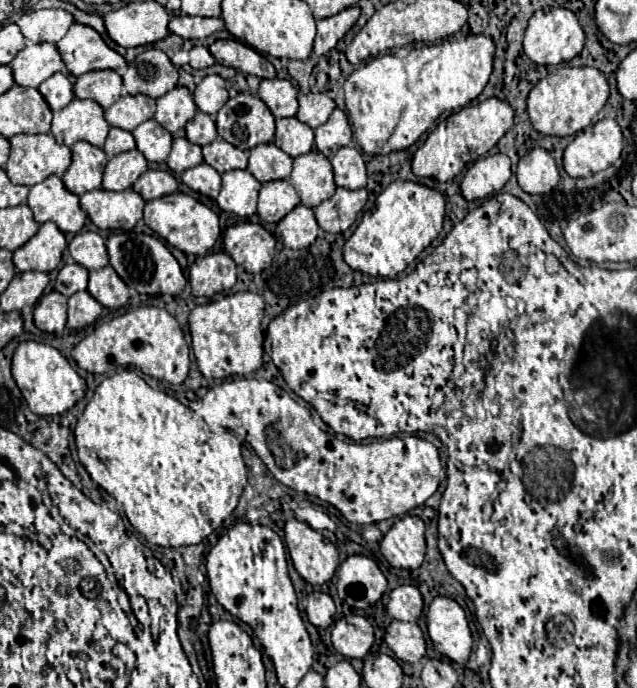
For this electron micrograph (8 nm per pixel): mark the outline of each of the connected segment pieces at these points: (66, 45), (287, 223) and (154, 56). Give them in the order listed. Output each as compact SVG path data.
M71 24L57 44L57 50L71 76L81 76L91 70L117 70L125 66L125 60L107 48L95 30L83 24Z
M299 204L295 206L283 220L277 222L277 232L283 238L283 244L291 250L303 250L309 248L317 240L317 220L313 216L313 210Z
M149 48L127 66L123 74L123 88L129 96L143 94L159 98L177 86L177 68L157 48Z

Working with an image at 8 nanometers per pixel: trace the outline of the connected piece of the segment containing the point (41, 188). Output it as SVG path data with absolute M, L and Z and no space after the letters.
M49 176L47 180L31 186L27 206L31 208L37 224L53 222L61 232L71 234L77 234L83 228L85 212L81 210L77 196L71 194L57 176Z

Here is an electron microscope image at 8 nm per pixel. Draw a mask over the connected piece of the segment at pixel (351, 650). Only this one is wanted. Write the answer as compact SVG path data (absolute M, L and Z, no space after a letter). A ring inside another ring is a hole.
M351 614L335 622L331 640L335 650L345 658L365 658L375 642L375 634L367 618Z

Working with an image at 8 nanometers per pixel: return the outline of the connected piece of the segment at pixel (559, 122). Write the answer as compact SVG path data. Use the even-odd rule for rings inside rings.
M561 66L559 70L539 80L537 86L533 86L527 100L527 112L537 132L553 136L571 136L591 124L595 114L605 106L607 98L609 86L601 70L593 66Z

